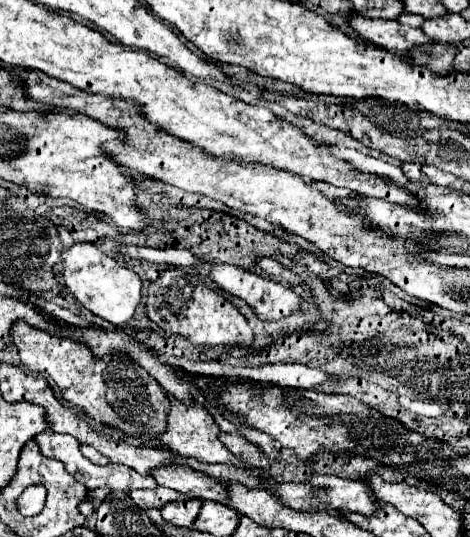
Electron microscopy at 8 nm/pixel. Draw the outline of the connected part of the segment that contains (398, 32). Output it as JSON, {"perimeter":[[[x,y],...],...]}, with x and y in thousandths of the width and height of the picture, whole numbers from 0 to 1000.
{"perimeter":[[[755,30],[743,37],[743,45],[781,74],[789,74],[798,86],[811,86],[828,97],[857,101],[870,89],[887,82],[917,78],[891,52],[870,52],[845,37],[811,37],[811,34],[777,34]]]}

